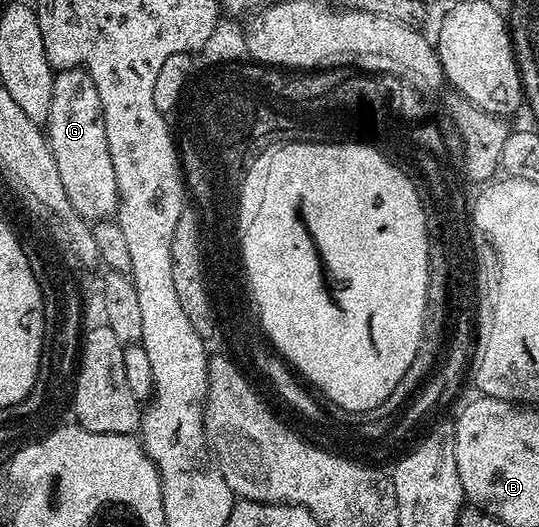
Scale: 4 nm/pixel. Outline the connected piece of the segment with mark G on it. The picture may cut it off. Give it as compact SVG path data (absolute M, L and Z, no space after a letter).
M61 70L56 74L46 137L54 164L58 164L58 176L62 176L66 196L72 194L72 158L76 158L78 190L86 190L86 198L102 198L102 212L106 212L106 220L111 219L120 204L118 180L114 174L114 160L110 158L110 144L106 144L102 100L98 100L98 88L94 88L94 80L87 70Z

